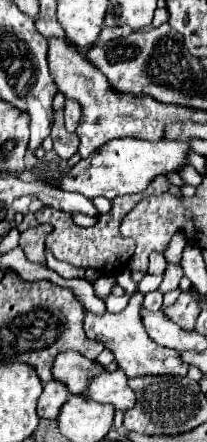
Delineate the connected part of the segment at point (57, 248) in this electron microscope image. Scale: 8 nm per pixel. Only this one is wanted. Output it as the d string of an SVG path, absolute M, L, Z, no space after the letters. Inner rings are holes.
M158 175L158 177L152 179L152 183L144 191L134 193L134 195L116 197L112 201L112 209L106 215L100 215L98 225L94 225L94 227L80 227L72 221L70 213L50 209L50 207L42 207L40 211L36 211L36 219L38 219L38 223L52 225L52 231L46 235L46 245L52 249L52 253L58 261L66 261L66 263L70 263L74 267L80 267L80 269L96 269L96 271L102 271L102 273L114 273L116 275L116 273L122 273L126 269L130 257L134 255L134 243L130 239L122 239L118 235L120 221L142 197L160 195L160 193L166 193L166 191L168 191L168 179L164 175Z

